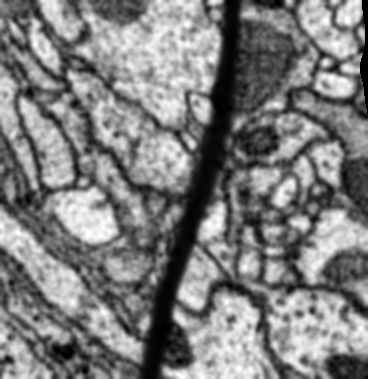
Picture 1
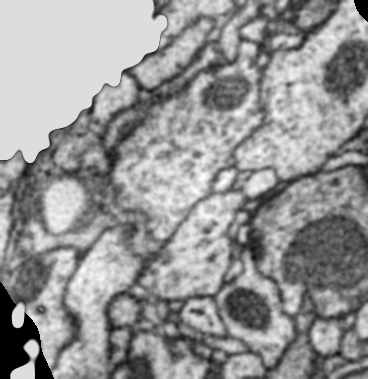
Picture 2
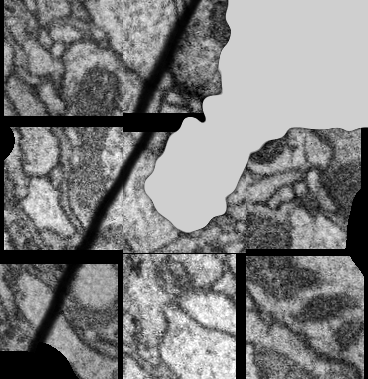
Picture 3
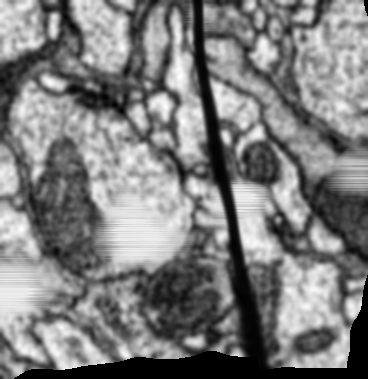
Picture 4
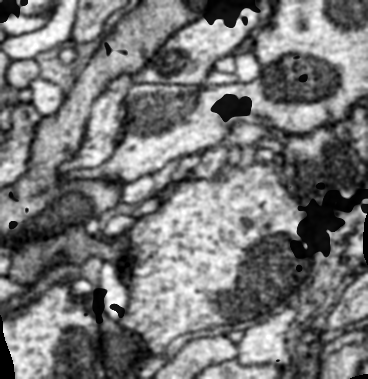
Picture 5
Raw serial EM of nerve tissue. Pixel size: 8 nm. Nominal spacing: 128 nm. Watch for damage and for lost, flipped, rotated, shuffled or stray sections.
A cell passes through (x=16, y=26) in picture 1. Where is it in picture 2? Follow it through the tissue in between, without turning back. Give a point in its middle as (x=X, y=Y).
(x=255, y=31)

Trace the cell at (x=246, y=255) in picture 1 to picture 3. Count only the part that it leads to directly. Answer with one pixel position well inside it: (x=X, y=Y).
(x=204, y=267)

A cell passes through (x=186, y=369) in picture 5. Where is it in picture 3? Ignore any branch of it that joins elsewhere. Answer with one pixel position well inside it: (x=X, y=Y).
(x=41, y=149)

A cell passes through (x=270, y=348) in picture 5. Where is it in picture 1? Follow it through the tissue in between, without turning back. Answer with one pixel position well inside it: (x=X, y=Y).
(x=87, y=215)

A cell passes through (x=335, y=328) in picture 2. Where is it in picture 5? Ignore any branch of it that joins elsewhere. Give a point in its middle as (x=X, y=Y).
(x=48, y=95)

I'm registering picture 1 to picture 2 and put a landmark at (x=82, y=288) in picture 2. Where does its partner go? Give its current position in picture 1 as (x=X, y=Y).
(x=193, y=297)

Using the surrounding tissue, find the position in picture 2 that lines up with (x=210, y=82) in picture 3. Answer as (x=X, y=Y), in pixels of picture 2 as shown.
(x=274, y=238)

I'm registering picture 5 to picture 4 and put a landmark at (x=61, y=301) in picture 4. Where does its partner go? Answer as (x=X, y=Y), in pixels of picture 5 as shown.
(x=328, y=278)

